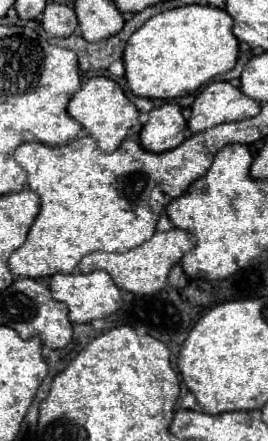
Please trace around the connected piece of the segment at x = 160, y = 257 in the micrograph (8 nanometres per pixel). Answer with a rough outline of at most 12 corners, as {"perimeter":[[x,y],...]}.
{"perimeter":[[182,228],[128,252],[92,252],[82,272],[106,270],[118,288],[158,292],[196,246]]}

